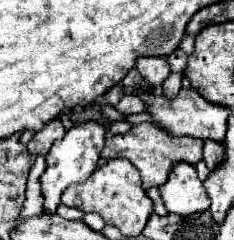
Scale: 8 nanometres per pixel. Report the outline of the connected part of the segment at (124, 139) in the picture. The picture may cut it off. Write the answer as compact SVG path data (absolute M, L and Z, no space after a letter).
M140 123L124 135L108 135L102 157L106 157L106 159L126 157L140 171L140 175L144 179L144 189L150 189L150 187L160 187L162 183L166 183L166 179L176 163L184 161L184 163L196 165L202 159L202 147L204 147L202 139L186 139L186 137L172 139L170 135L166 135L166 131L158 129L156 125Z

